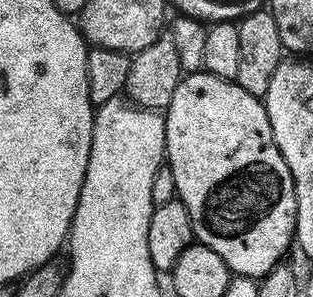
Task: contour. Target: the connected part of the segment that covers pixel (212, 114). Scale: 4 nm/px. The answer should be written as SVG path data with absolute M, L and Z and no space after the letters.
M199 71L187 73L172 95L166 117L165 164L170 165L177 200L188 207L194 241L224 259L231 274L261 279L273 271L295 244L296 191L294 180L273 139L272 127L263 102L253 97L237 81L225 81Z

